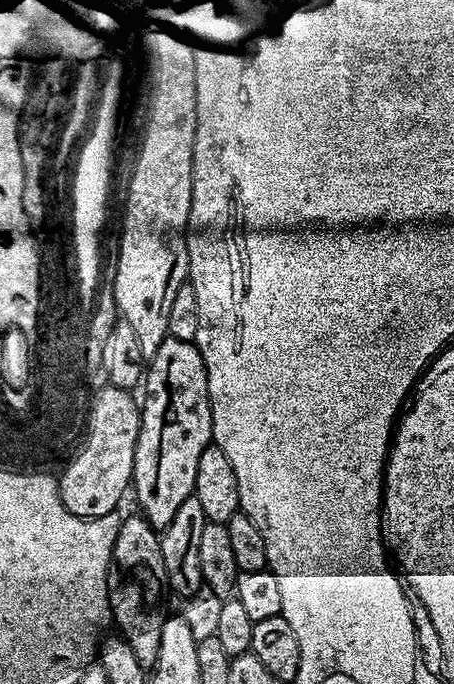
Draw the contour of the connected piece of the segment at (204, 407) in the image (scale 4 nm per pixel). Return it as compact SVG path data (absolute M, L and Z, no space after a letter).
M168 336L158 346L146 368L146 388L148 397L142 400L140 413L140 433L134 450L134 470L131 487L136 492L136 500L140 503L139 511L145 520L152 523L153 528L163 530L171 524L182 505L196 491L198 478L198 460L212 444L212 407L208 397L208 375L204 365L204 355L191 340L179 340Z

